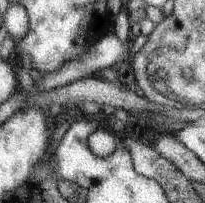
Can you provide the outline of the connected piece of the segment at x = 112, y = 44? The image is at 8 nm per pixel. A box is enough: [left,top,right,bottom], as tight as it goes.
[35,32,131,91]

